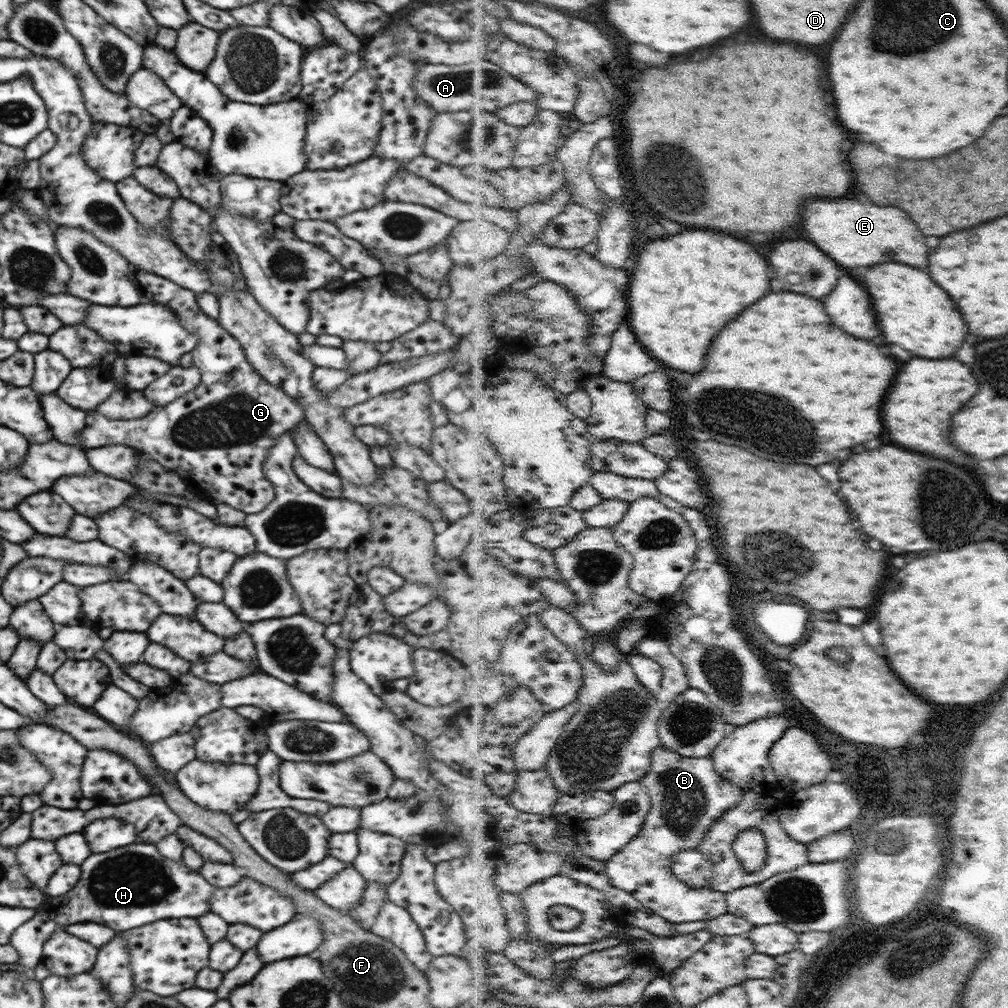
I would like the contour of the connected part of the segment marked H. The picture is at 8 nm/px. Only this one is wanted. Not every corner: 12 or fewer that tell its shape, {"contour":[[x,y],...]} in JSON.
{"contour":[[154,843],[92,854],[58,924],[122,932],[210,912],[218,890]]}

